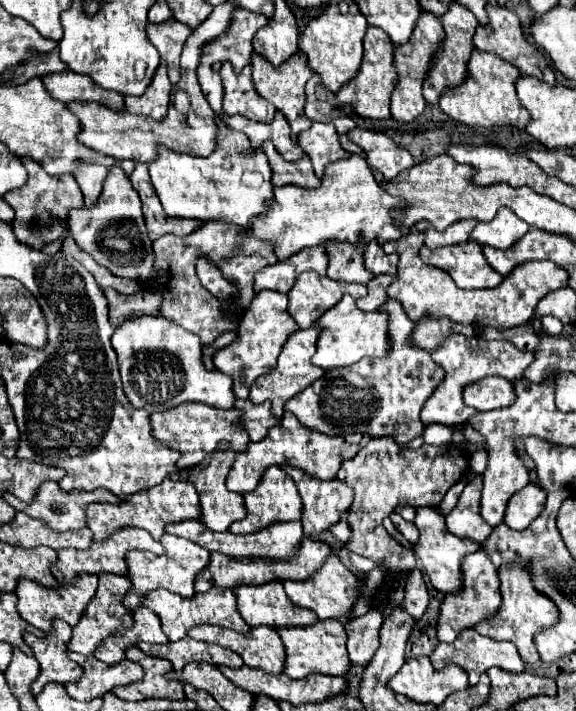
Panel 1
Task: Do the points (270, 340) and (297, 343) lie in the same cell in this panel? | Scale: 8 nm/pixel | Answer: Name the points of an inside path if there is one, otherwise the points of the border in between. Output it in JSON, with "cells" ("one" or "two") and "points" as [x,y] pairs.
{"cells":"two","points":[[249,399],[252,384],[260,376],[269,374],[276,368],[277,359],[284,344],[299,329]]}

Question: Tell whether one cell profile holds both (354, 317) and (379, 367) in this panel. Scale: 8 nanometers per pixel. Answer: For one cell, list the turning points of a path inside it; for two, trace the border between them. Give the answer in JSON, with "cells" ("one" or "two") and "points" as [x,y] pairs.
{"cells":"two","points":[[326,371],[351,366],[362,358],[383,358],[389,354],[389,316],[388,313],[385,313],[385,310],[381,309]]}

